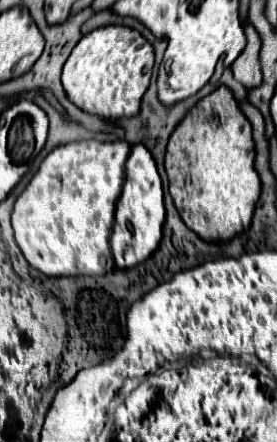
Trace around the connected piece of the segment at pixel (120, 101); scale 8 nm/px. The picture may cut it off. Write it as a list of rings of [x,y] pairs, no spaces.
[[[107,25],[85,35],[63,65],[63,87],[67,97],[83,111],[103,117],[121,119],[139,113],[139,103],[149,87],[153,67],[153,45],[139,31],[123,25]]]

